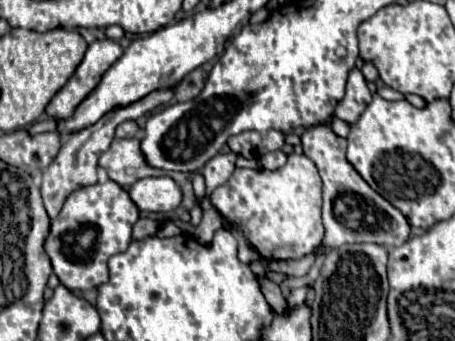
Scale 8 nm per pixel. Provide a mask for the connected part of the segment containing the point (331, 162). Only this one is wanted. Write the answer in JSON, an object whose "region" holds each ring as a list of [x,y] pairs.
{"region":[[[317,124],[307,128],[301,134],[301,146],[303,146],[303,154],[317,166],[319,176],[323,180],[323,226],[325,226],[325,236],[321,240],[321,244],[315,248],[315,252],[319,248],[331,250],[331,248],[339,248],[343,244],[353,244],[353,242],[373,242],[373,244],[381,244],[381,246],[401,246],[401,242],[405,242],[409,238],[409,224],[405,222],[405,216],[389,206],[389,202],[385,202],[385,198],[381,198],[381,194],[377,194],[361,176],[359,172],[349,164],[345,150],[347,150],[347,140],[337,136],[333,132],[333,128],[329,124]]]}

